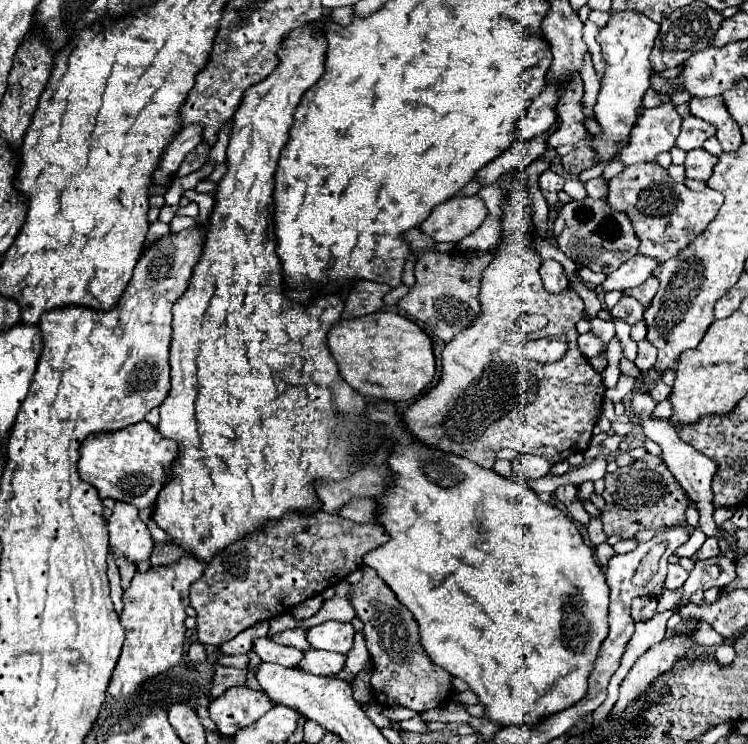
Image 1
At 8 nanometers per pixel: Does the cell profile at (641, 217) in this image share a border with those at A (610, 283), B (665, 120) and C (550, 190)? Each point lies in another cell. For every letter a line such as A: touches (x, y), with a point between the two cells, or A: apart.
A: touches (649, 256)
B: touches (641, 162)
C: apart

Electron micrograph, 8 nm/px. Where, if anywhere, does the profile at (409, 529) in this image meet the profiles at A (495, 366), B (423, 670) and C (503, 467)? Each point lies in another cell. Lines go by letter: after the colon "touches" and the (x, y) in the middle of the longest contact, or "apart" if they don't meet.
A: touches (438, 449)
B: touches (412, 616)
C: touches (504, 476)

